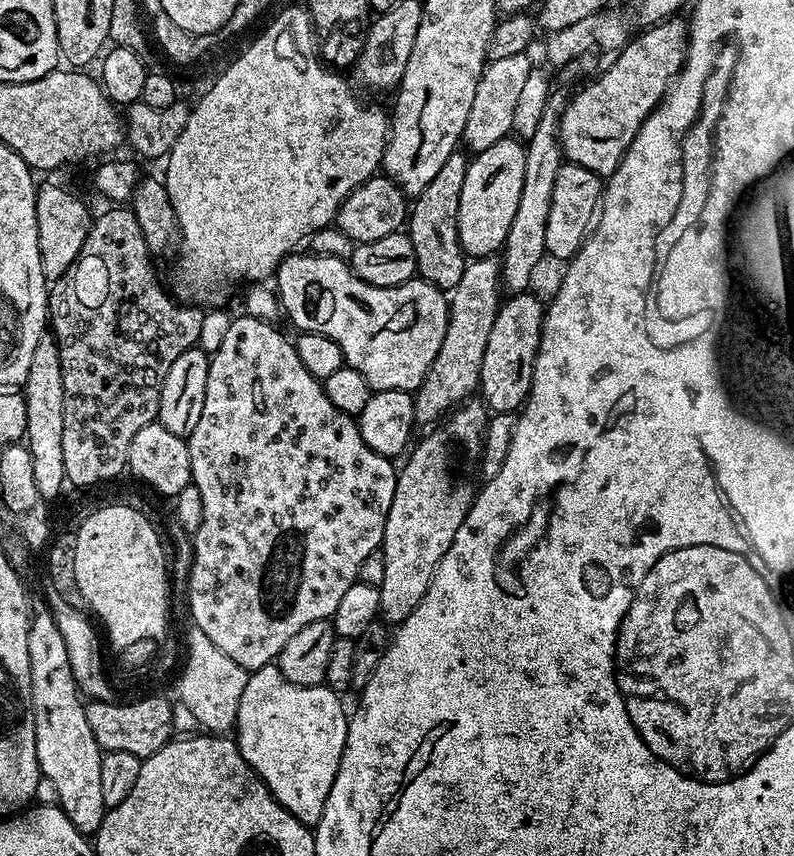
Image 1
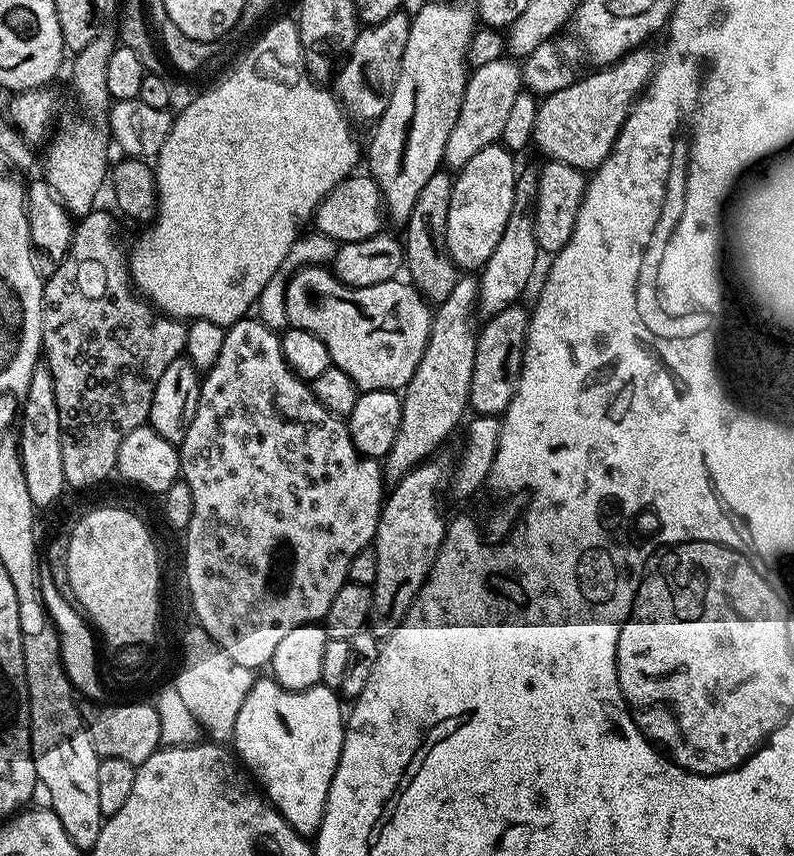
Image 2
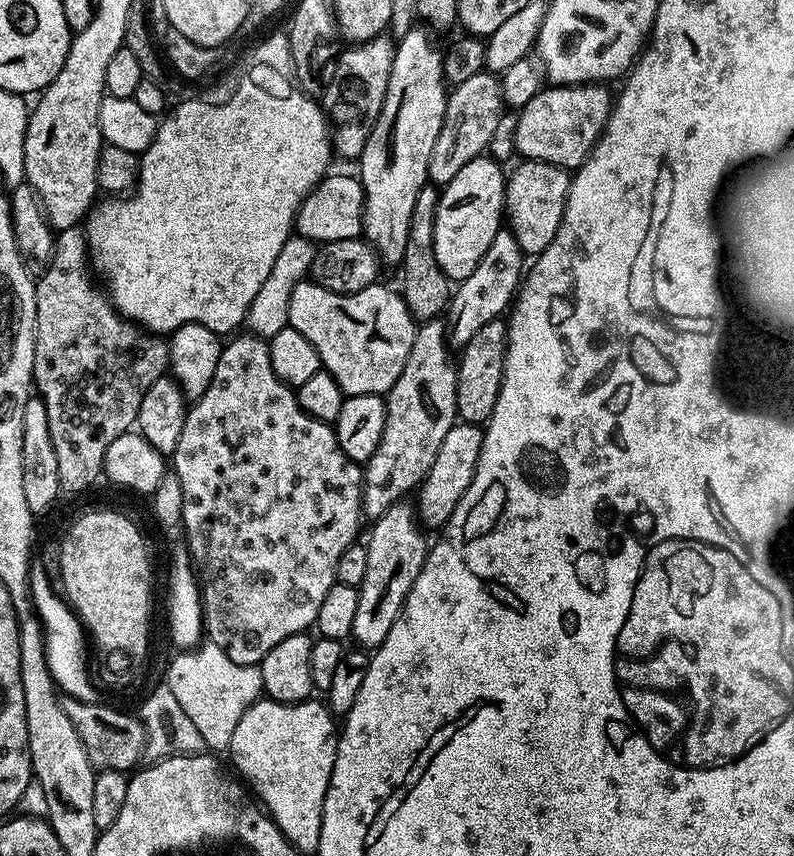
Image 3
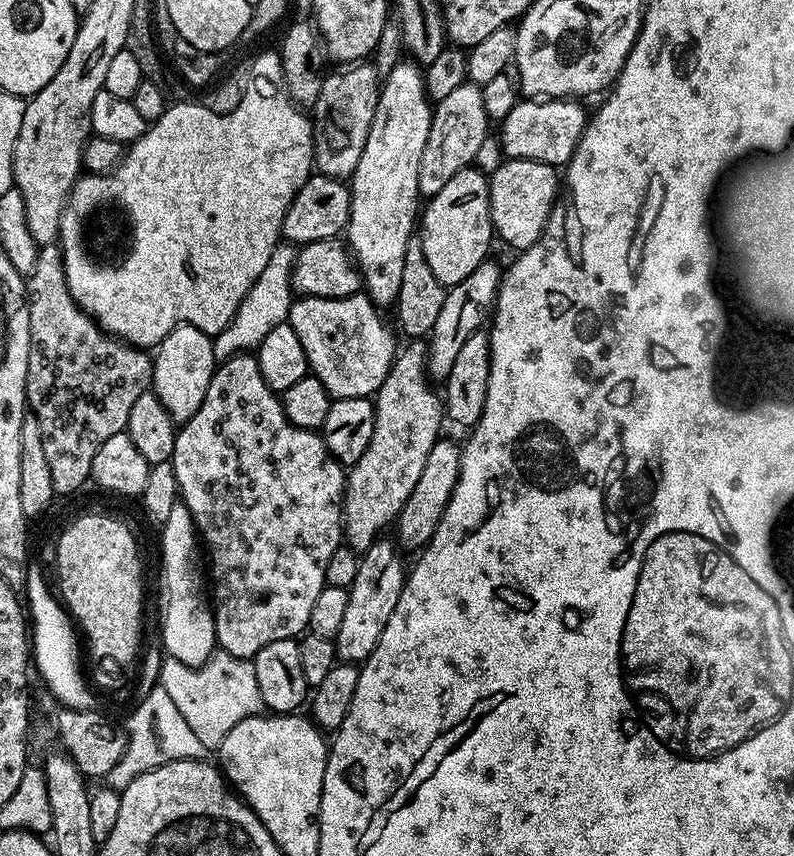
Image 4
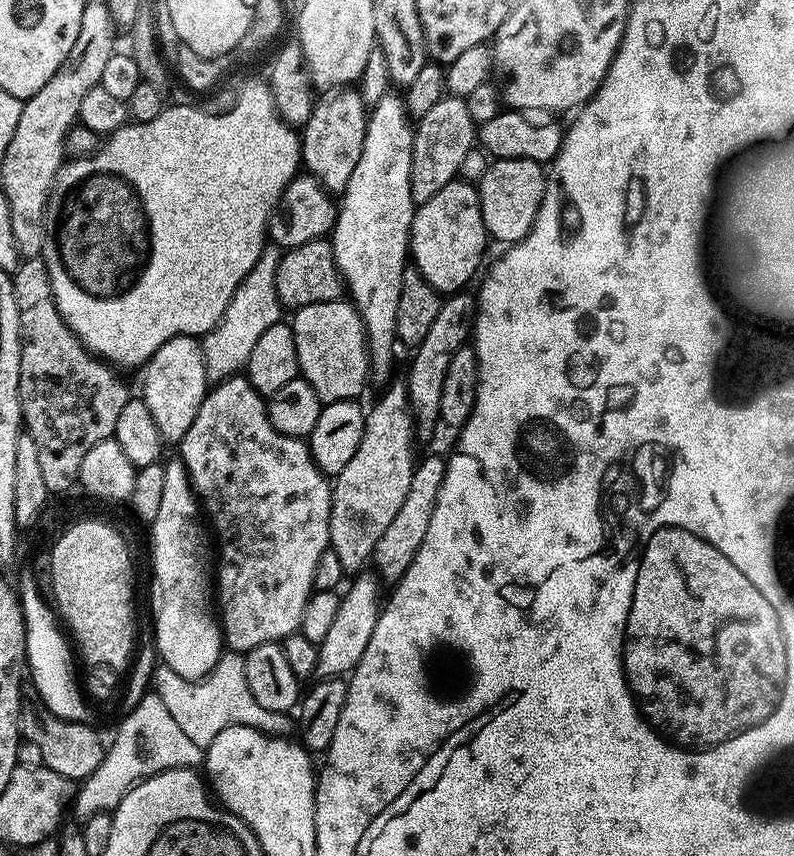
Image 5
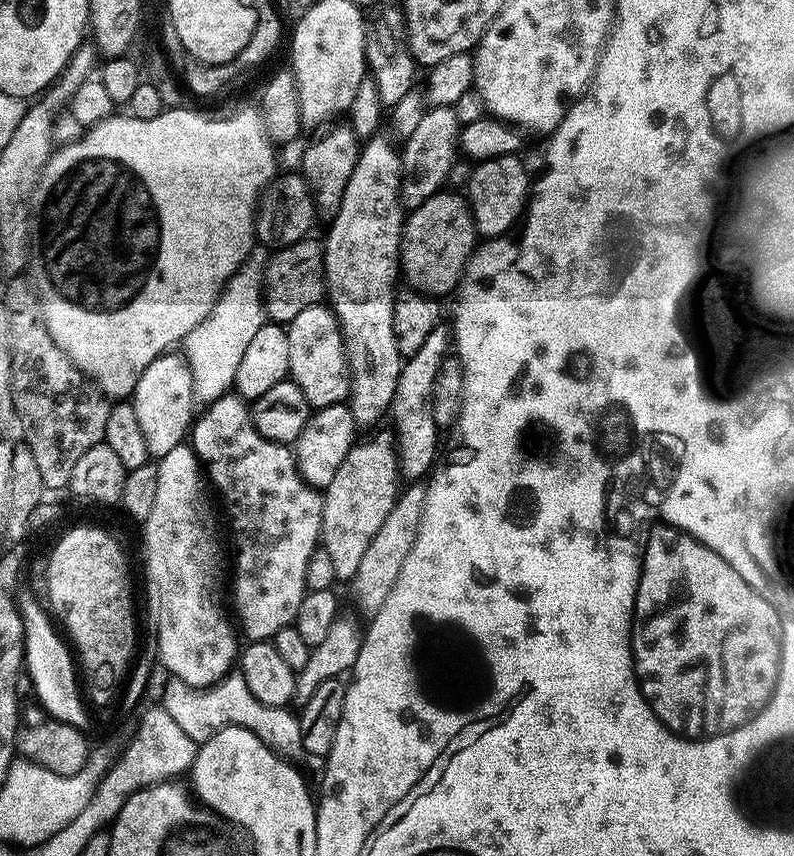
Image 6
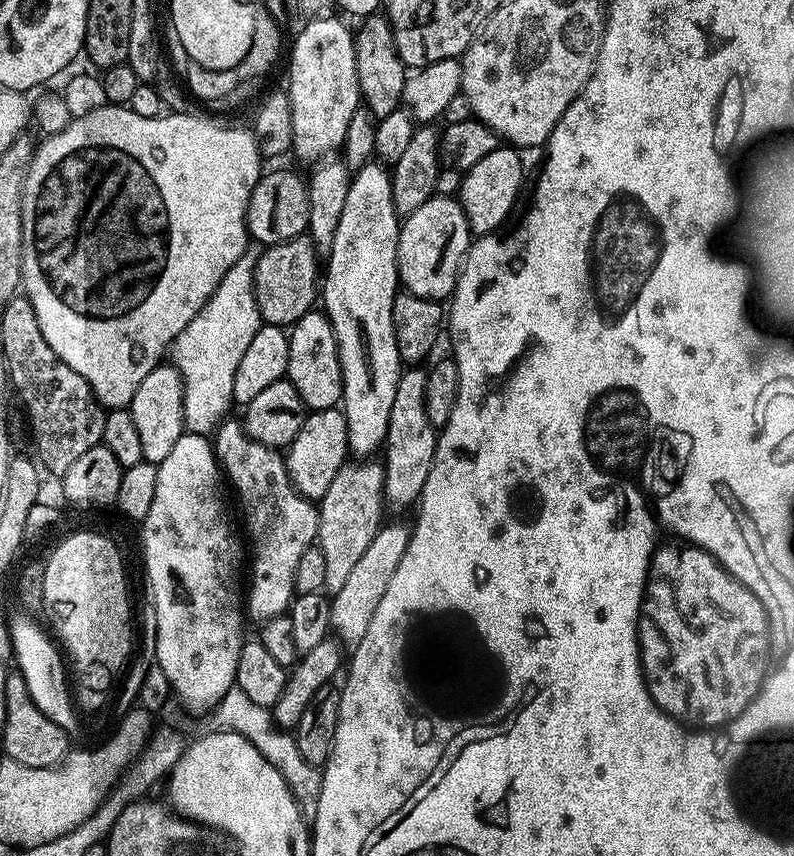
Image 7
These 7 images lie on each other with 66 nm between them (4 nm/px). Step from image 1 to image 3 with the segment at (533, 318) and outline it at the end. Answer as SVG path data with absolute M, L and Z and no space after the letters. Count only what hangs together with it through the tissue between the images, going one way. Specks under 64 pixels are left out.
M503 319L491 320L466 342L464 348L459 349L458 363L456 364L456 381L458 382L458 402L456 403L456 415L463 423L477 426L487 425L492 417L494 406L498 402L498 390L502 386L502 374L504 373L504 355L508 349L508 325Z

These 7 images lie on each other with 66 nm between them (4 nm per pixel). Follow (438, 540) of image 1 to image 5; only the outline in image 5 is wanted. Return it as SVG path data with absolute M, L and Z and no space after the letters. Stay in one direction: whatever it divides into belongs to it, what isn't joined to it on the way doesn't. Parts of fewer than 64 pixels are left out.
M360 574L348 588L348 593L340 596L338 615L333 625L326 633L326 638L319 644L320 665L316 667L316 676L327 678L329 676L343 677L350 674L362 662L362 654L366 654L366 646L370 646L370 636L382 611L382 596L380 600L381 581L375 575L364 576Z

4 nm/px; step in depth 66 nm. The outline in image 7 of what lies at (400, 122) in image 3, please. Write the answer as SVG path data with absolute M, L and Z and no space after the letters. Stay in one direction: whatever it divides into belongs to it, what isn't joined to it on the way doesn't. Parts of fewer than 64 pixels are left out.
M376 162L362 166L351 177L346 206L342 206L342 219L334 234L334 246L326 256L326 271L322 276L322 305L336 335L340 351L340 369L344 379L342 411L348 427L348 450L356 458L372 458L381 451L388 437L388 419L394 406L402 361L398 354L396 335L392 325L392 308L398 303L398 277L396 251L400 237L401 217L394 210L391 175Z

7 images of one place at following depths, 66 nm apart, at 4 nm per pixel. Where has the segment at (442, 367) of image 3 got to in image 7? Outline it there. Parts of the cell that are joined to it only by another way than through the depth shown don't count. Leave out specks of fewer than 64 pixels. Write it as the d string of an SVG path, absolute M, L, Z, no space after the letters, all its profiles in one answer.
M345 462L334 474L334 482L330 482L330 490L318 501L320 513L320 531L318 547L326 560L326 578L324 588L335 594L342 590L354 565L362 554L374 542L376 533L382 527L386 505L384 503L384 465L380 462L364 462L359 468L356 462Z

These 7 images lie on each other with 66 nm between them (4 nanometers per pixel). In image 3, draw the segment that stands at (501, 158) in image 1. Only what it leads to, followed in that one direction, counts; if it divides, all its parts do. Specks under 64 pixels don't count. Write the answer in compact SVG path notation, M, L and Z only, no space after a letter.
M475 156L448 184L439 189L440 201L436 203L436 217L434 218L434 258L438 258L438 266L453 282L465 280L474 274L474 266L482 262L482 254L486 254L490 242L494 242L494 234L502 230L502 213L504 211L504 185L506 172L503 172L501 161L493 160L491 156Z

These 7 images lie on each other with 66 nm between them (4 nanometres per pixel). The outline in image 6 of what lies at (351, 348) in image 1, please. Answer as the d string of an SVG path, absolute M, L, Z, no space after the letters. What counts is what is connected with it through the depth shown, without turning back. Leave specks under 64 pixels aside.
M324 302L306 306L286 327L290 338L290 379L306 394L309 404L319 410L345 403L352 394L352 374L335 311Z

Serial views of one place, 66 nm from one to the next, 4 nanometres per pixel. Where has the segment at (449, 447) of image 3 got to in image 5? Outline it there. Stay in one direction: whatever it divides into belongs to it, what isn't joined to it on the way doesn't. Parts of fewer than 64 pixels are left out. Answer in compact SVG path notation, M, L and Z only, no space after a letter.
M442 455L428 456L419 461L414 472L414 478L410 480L410 491L406 493L406 498L402 501L402 506L398 509L398 515L386 526L386 531L382 533L382 538L378 538L378 546L374 553L375 571L381 581L395 582L403 578L404 571L414 562L422 542L426 538L426 532L430 530L430 520L434 514L438 492L444 481L446 460Z

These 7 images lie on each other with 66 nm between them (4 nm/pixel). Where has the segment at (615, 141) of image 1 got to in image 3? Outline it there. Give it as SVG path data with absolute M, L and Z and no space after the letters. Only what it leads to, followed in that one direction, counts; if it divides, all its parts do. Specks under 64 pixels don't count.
M603 83L569 84L567 86L544 86L540 93L526 106L515 113L518 118L518 130L514 130L516 152L524 160L537 160L553 164L559 168L575 170L584 164L584 160L592 152L592 147L600 140L604 127L608 124L608 115L612 113L613 93L608 93Z

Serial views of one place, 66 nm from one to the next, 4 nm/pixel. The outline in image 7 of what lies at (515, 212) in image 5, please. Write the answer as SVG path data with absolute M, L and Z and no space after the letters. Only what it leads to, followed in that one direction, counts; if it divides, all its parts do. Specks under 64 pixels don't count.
M497 146L482 162L474 162L474 166L463 173L458 199L473 233L495 233L499 229L496 227L511 214L524 184L524 164L519 155L515 147Z

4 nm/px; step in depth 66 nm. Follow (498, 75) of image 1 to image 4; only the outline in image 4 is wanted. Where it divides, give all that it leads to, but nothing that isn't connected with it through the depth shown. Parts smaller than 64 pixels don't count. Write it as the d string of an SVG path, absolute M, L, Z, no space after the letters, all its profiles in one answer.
M466 82L458 86L446 98L435 101L432 110L430 138L426 138L426 150L418 162L418 186L421 197L430 198L458 174L458 170L469 167L478 154L478 146L490 134L490 121L480 93L481 85Z

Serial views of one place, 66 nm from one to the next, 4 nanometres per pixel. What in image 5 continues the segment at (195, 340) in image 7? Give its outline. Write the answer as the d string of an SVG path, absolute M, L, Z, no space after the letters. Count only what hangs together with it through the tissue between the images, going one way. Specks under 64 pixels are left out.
M271 242L265 243L258 262L254 264L254 270L250 270L250 274L246 274L246 278L242 278L242 282L234 290L234 298L230 298L230 306L226 306L224 317L203 337L209 381L219 382L247 369L250 350L254 350L258 338L262 338L262 334L266 334L270 326L281 323L282 305L276 289L281 255L280 247Z

